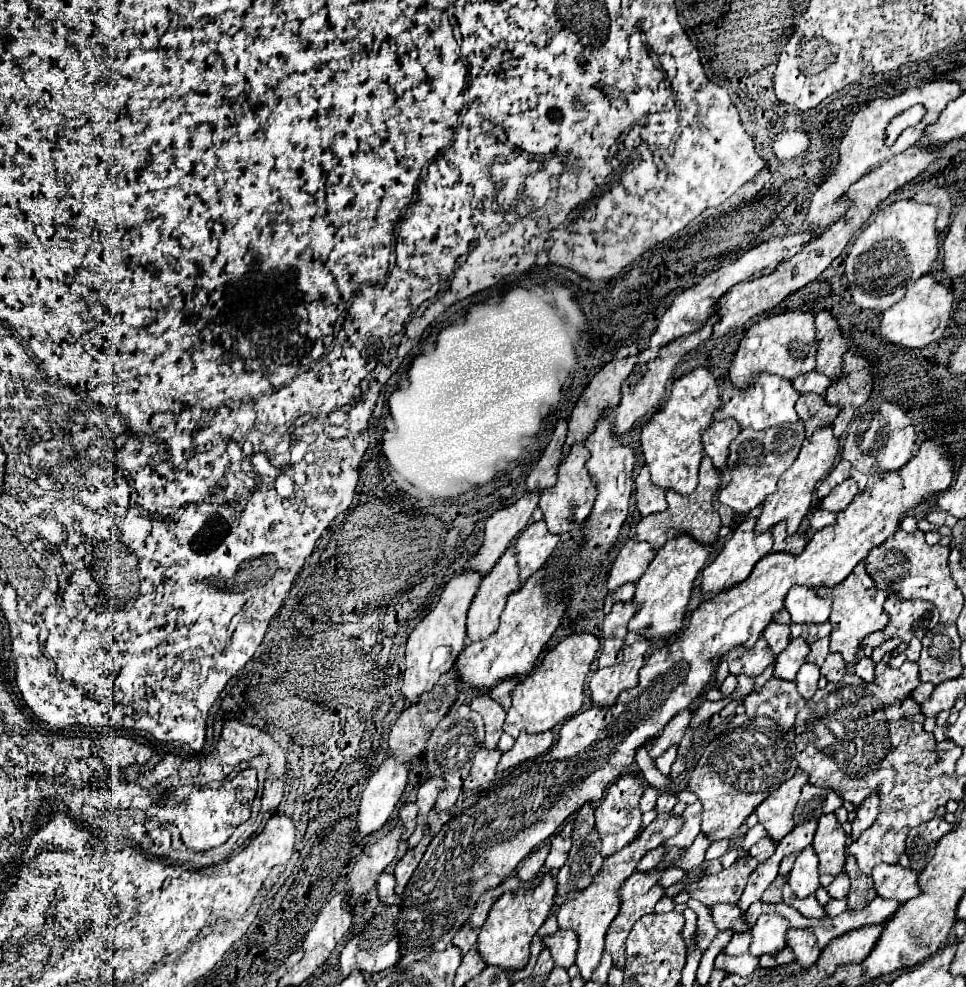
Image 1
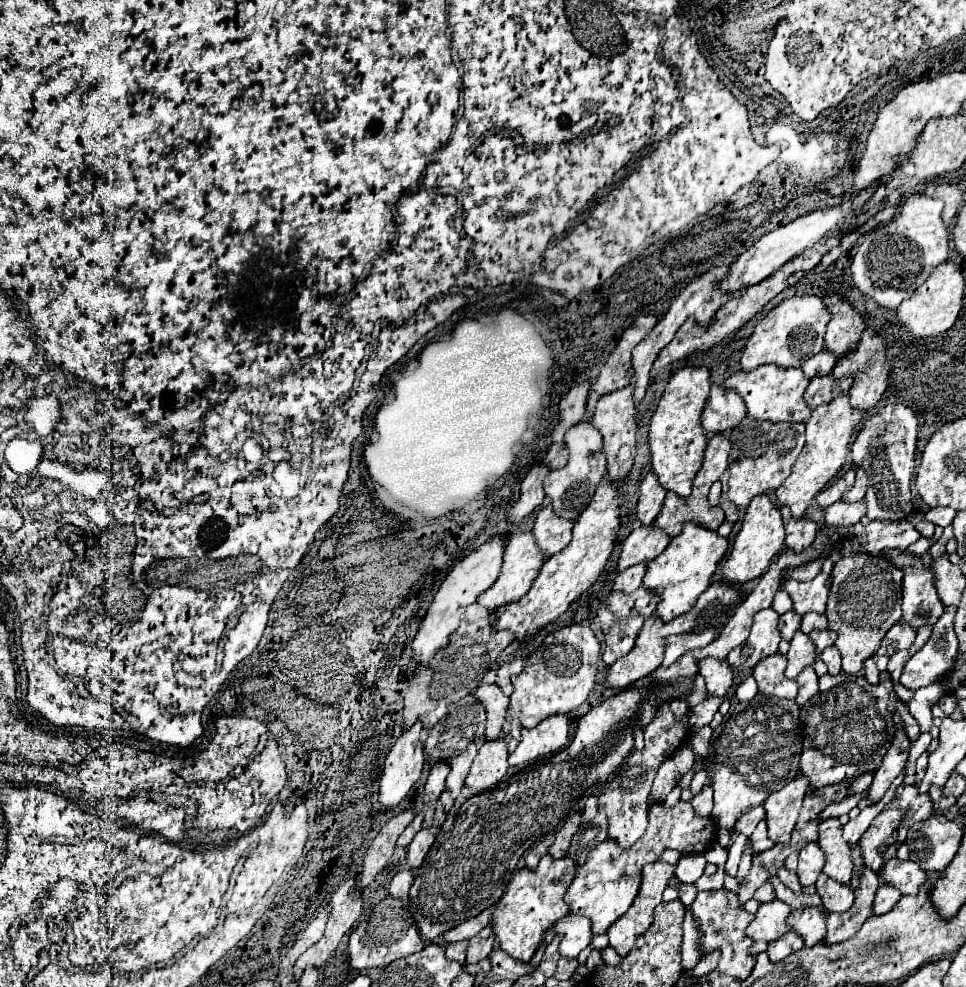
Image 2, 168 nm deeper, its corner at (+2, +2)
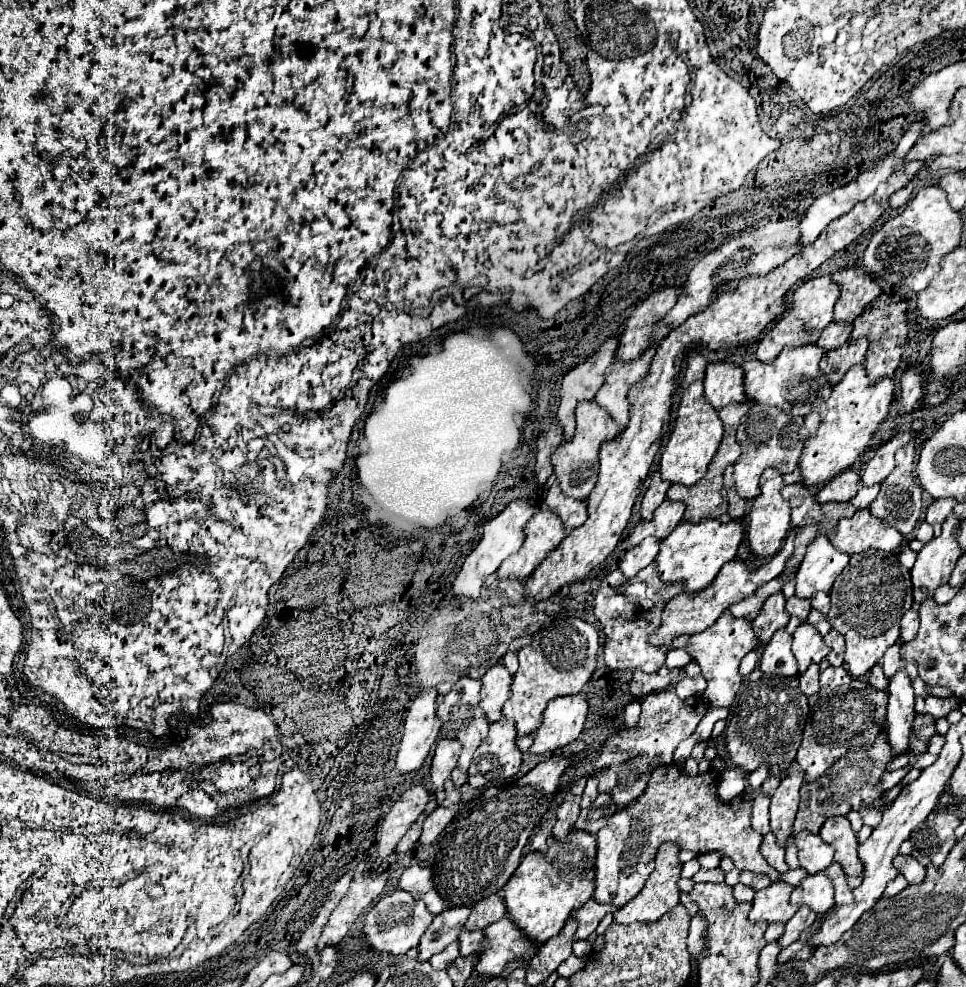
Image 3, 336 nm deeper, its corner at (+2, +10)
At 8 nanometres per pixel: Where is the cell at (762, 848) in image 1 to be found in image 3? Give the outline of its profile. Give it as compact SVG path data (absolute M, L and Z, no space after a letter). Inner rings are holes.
M761 791L755 793L755 799L753 799L753 829L759 831L761 835L767 835L769 833L769 797Z

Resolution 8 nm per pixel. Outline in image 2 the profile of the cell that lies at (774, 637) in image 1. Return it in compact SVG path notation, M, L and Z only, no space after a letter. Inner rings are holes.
M787 611L785 615L779 617L779 633L785 641L791 641L791 637L795 635L795 631L799 629L801 617L795 611Z

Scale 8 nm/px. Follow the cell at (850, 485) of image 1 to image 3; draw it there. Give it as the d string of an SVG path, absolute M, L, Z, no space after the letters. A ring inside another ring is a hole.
M897 433L891 441L887 441L883 447L875 451L875 457L865 463L865 473L861 483L863 485L873 485L881 483L893 469L895 469L895 451L909 445L913 439L917 439L919 433Z

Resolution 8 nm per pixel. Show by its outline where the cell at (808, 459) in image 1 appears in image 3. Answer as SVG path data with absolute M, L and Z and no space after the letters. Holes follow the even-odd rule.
M855 365L849 369L849 373L841 379L841 383L837 383L833 387L833 393L827 401L815 405L811 409L811 413L805 417L805 427L809 429L809 439L807 445L803 449L803 455L799 459L799 467L803 473L803 485L819 485L823 481L833 479L835 475L847 471L861 453L865 453L871 447L871 439L879 427L879 423L883 423L889 415L889 407L893 403L893 395L895 395L895 383L891 377L887 379L877 379L875 383L869 381L865 365Z

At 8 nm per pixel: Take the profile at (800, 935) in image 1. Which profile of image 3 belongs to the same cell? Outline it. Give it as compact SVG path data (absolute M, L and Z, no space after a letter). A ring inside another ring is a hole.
M825 871L815 873L815 875L807 875L793 889L791 903L807 905L807 907L815 909L815 913L825 915L827 909L831 909L831 905L835 905L835 901L833 901L833 883L825 875Z

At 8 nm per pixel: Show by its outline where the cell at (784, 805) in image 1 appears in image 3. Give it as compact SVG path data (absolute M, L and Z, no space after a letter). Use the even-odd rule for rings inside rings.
M791 771L783 777L781 785L771 797L769 817L771 817L771 831L777 839L777 845L785 847L787 839L793 833L793 821L799 807L799 789L803 785L803 771Z

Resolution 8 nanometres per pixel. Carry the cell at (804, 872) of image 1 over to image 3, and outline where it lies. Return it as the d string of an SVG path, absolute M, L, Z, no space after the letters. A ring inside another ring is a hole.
M811 831L797 833L795 845L799 849L799 863L807 873L819 873L833 861L831 845L827 845L819 835Z

